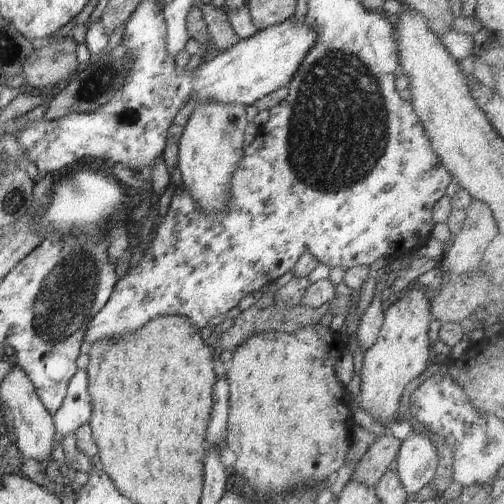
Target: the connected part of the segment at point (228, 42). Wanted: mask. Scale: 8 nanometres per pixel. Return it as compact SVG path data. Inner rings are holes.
M196 1L196 6L203 14L209 38L216 44L216 50L220 52L232 48L239 38L232 30L226 12L216 8L211 3L204 4L203 2Z

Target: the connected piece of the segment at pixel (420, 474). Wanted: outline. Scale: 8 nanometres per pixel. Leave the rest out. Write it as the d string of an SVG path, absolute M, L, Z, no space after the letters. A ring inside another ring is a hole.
M413 434L402 441L396 456L401 484L408 494L418 493L436 479L437 449L424 434Z

